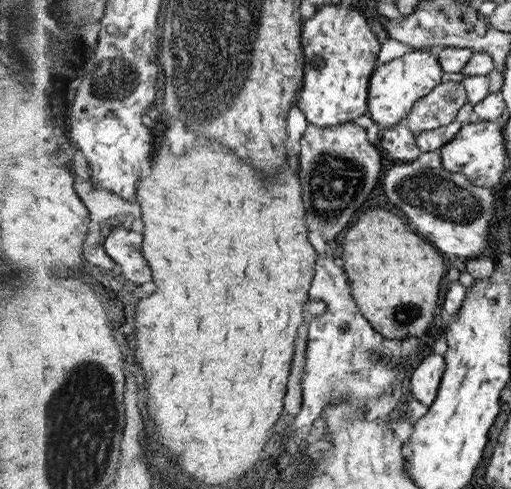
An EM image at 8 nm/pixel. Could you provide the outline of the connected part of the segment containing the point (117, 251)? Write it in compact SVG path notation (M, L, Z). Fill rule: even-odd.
M116 223L107 237L106 250L120 265L121 273L139 285L154 283L154 269L144 255L145 233L134 232L126 223Z

